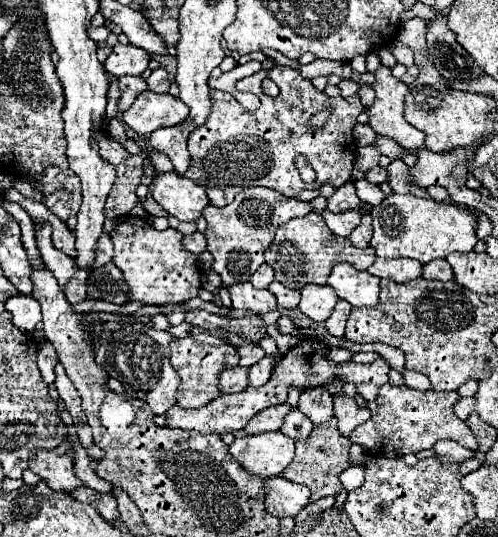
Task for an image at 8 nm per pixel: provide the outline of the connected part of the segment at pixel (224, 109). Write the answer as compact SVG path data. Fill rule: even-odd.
M275 65L271 71L261 69L251 77L239 79L237 91L253 91L261 99L261 107L257 111L247 111L231 93L211 89L213 109L207 121L189 135L191 167L185 177L193 179L207 191L211 205L225 207L239 191L243 191L243 187L251 185L271 187L287 197L295 197L303 189L319 189L323 183L337 189L351 181L355 161L353 125L357 123L357 115L363 111L359 95L331 99L323 91L315 89L311 79L305 79L299 71L281 65ZM265 77L273 79L279 87L277 97L267 97L263 93L261 83ZM329 105L333 107L333 117L329 117L325 131L311 133L307 127L309 117ZM295 155L305 155L309 159L317 173L315 183L307 185L299 177L299 171L293 165Z

